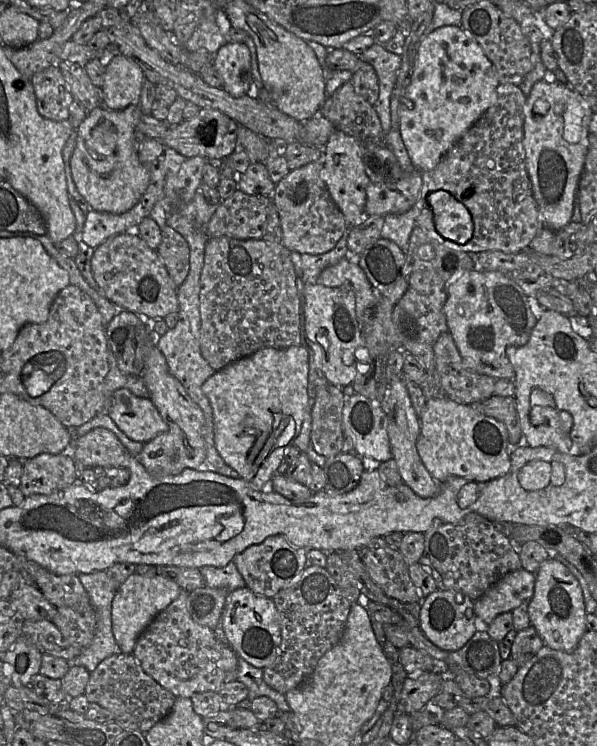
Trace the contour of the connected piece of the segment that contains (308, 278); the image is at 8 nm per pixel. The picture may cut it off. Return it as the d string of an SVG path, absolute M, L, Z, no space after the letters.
M348 227L348 229L345 231L341 239L336 244L336 246L327 253L320 254L320 255L312 255L308 253L299 253L296 251L291 252L291 260L295 266L295 271L298 276L297 287L298 287L299 299L300 299L300 331L302 335L302 344L303 344L303 335L306 335L305 329L304 329L304 316L303 316L304 285L317 283L320 273L325 268L337 264L340 260L346 257L346 254L348 251L347 240L348 240L348 236L351 228L352 227Z

